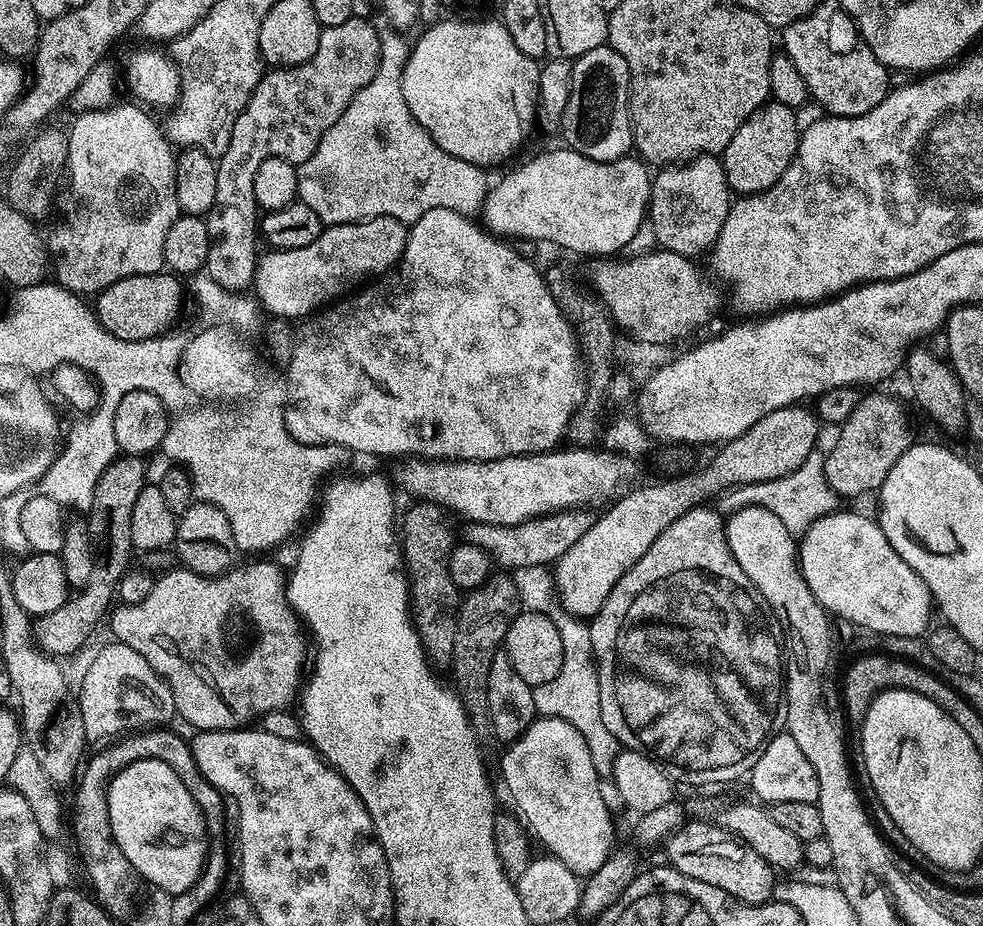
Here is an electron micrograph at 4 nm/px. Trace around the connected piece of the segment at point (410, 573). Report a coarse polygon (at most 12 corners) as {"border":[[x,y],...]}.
{"border":[[439,504],[404,516],[412,627],[433,669],[454,654],[461,589]]}

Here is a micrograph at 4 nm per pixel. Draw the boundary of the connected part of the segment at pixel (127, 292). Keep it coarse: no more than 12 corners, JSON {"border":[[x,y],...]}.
{"border":[[167,271],[127,276],[95,297],[105,333],[171,333],[180,284]]}

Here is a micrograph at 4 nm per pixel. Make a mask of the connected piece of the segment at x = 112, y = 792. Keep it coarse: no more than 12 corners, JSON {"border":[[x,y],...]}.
{"border":[[166,762],[113,777],[110,829],[169,897],[208,859],[203,815]]}

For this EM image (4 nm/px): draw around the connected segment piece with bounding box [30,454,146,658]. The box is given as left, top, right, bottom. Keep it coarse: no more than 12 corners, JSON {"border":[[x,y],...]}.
{"border":[[117,455],[94,481],[88,585],[35,617],[31,639],[74,655],[105,619],[134,556],[130,514],[146,483],[138,456]]}

